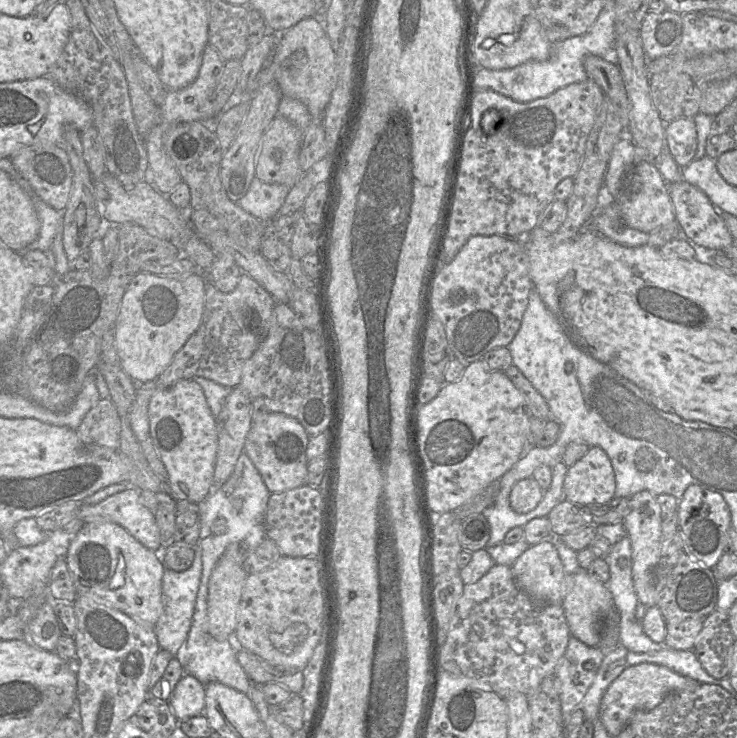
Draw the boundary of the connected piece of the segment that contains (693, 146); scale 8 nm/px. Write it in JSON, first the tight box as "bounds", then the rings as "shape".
{"bounds":[665,118,697,167],"shape":[[[680,118],[665,125],[666,146],[679,167],[694,160],[697,151],[696,126],[691,118]]]}

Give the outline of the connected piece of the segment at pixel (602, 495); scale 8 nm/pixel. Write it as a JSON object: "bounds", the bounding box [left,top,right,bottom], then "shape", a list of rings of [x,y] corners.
{"bounds":[564,446,616,506],"shape":[[[591,446],[588,452],[568,468],[564,479],[564,497],[580,506],[606,504],[615,498],[616,480],[608,454],[598,446]]]}

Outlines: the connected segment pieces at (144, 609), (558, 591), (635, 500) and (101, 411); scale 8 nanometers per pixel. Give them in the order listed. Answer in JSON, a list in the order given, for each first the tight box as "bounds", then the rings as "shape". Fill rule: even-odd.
[{"bounds":[65,522,164,627],"shape":[[[113,522],[85,524],[65,556],[77,596],[87,596],[117,609],[143,625],[155,627],[164,611],[163,559],[143,546],[126,529]]]},{"bounds":[511,537,566,604],"shape":[[[554,537],[531,545],[511,566],[518,588],[540,604],[562,604],[566,573]]]},{"bounds":[623,490,662,606],"shape":[[[648,490],[640,491],[629,498],[629,511],[623,520],[632,545],[632,578],[639,602],[645,606],[656,605],[655,568],[661,556],[662,515],[657,496]]]},{"bounds":[76,398,121,450],"shape":[[[100,398],[97,404],[85,415],[76,432],[81,442],[86,445],[99,445],[119,450],[121,417],[111,399]]]}]

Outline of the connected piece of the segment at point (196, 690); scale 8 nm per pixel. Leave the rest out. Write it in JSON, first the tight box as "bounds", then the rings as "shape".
{"bounds":[168,674,205,722],"shape":[[[184,674],[168,701],[179,722],[199,716],[205,708],[205,685],[190,674]]]}

